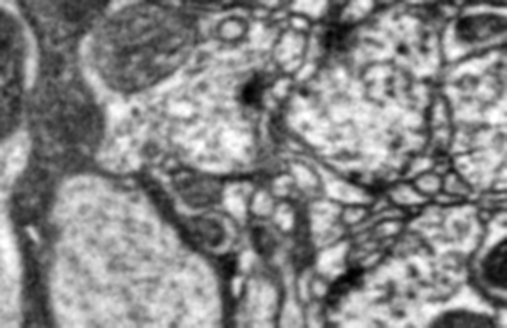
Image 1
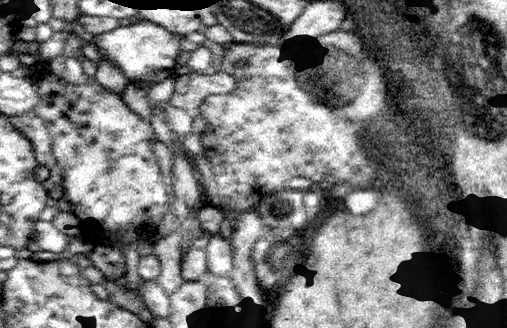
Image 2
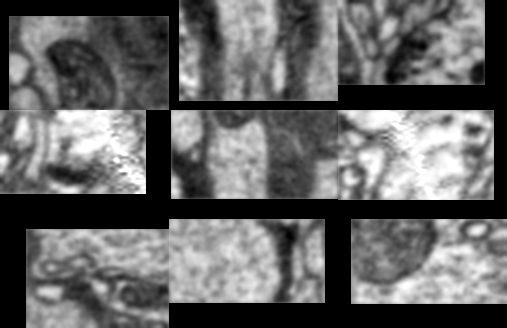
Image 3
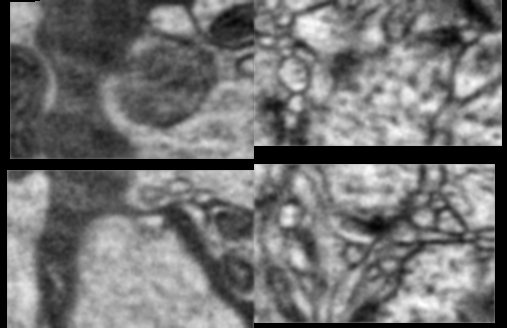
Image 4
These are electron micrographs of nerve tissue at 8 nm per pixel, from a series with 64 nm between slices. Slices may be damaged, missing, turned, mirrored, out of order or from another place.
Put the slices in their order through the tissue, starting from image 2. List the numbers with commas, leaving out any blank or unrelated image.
2, 3, 4, 1

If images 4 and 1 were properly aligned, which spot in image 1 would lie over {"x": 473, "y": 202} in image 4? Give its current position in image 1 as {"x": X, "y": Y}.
{"x": 480, "y": 162}

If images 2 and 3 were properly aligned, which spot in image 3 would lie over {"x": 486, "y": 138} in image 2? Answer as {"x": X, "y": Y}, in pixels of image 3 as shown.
{"x": 236, "y": 122}

